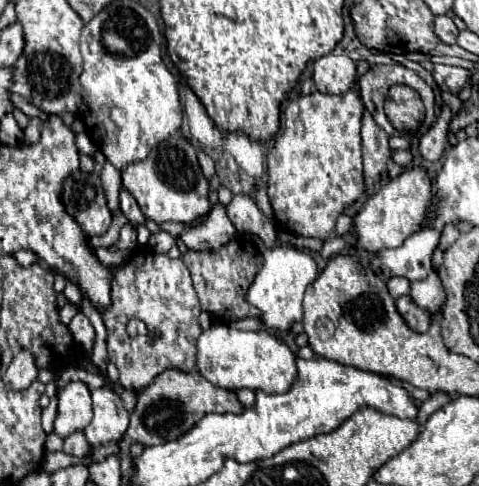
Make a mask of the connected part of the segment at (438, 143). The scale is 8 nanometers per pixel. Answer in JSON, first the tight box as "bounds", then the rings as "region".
{"bounds":[420,103,452,161],"region":[[[444,103],[442,105],[442,113],[438,117],[438,121],[434,123],[434,127],[422,135],[420,139],[420,153],[426,161],[438,161],[444,151],[446,151],[446,135],[448,135],[448,121],[452,119],[452,111],[450,107]]]}

